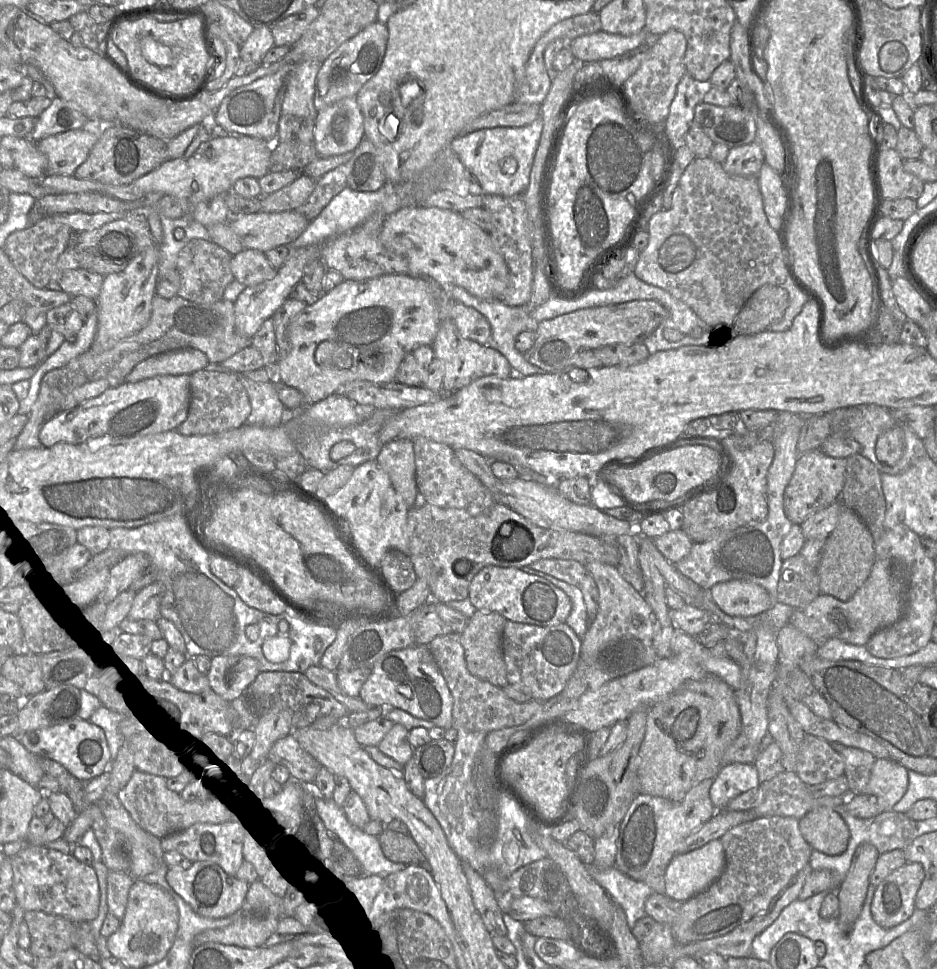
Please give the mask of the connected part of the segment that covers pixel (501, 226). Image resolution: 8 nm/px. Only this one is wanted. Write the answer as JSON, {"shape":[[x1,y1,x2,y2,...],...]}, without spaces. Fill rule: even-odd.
{"shape":[[483,195,482,208,491,215,492,231,488,234,494,248,501,254,509,270,509,285,501,295,501,299,496,300,511,307,524,306,531,296,533,273,529,219,522,195,511,197]]}

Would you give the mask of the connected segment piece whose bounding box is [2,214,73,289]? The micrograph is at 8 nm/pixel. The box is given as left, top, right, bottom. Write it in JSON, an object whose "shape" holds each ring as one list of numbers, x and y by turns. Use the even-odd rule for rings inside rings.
{"shape":[[47,214,38,222,23,230,10,234,2,250,14,268,34,287,46,288,50,282,52,271,60,255,68,245,71,228,56,220,54,214]]}

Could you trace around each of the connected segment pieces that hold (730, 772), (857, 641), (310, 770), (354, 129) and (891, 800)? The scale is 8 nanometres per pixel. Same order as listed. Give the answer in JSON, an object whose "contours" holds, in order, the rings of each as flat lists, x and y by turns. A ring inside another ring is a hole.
{"contours":[[[733,763,721,768,710,789,710,798,717,811,725,811,727,804,735,797,758,788,761,784,758,771,753,764]],[[876,559,868,580,848,601,820,594,803,611,818,621,828,638,837,638,853,645,866,645,877,631,896,623,901,616,903,583,892,573,892,561]],[[292,734,277,740,267,758,275,764,284,765,291,778,303,785,311,785,321,768,321,764,301,747]],[[356,96,341,99,317,112,314,144,318,156,354,151,363,138,363,115]],[[877,759,871,770,866,794,875,796,883,810,893,811,894,805,905,794,908,783,906,768,889,759]]]}

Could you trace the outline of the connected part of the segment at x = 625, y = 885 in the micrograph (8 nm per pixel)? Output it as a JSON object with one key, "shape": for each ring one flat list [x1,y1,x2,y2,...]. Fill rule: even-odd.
{"shape":[[594,863,586,866,594,880,624,910,628,926,632,929,646,915,645,902,654,890,645,882,631,879,615,866,601,868]]}

